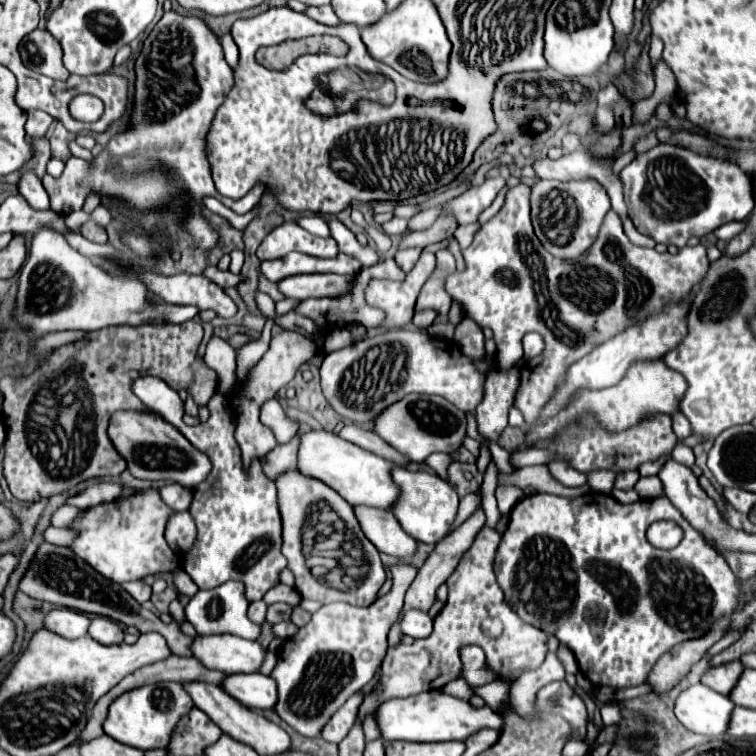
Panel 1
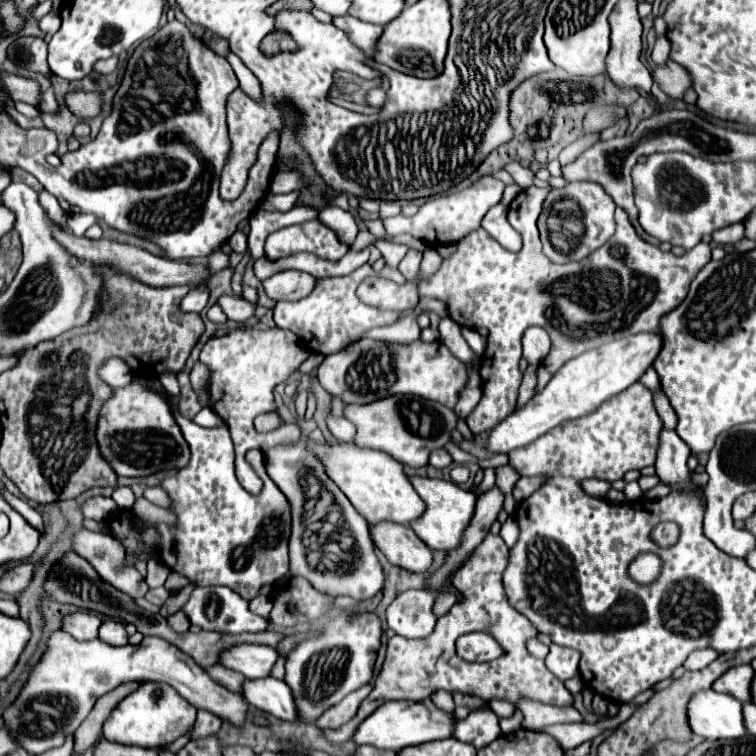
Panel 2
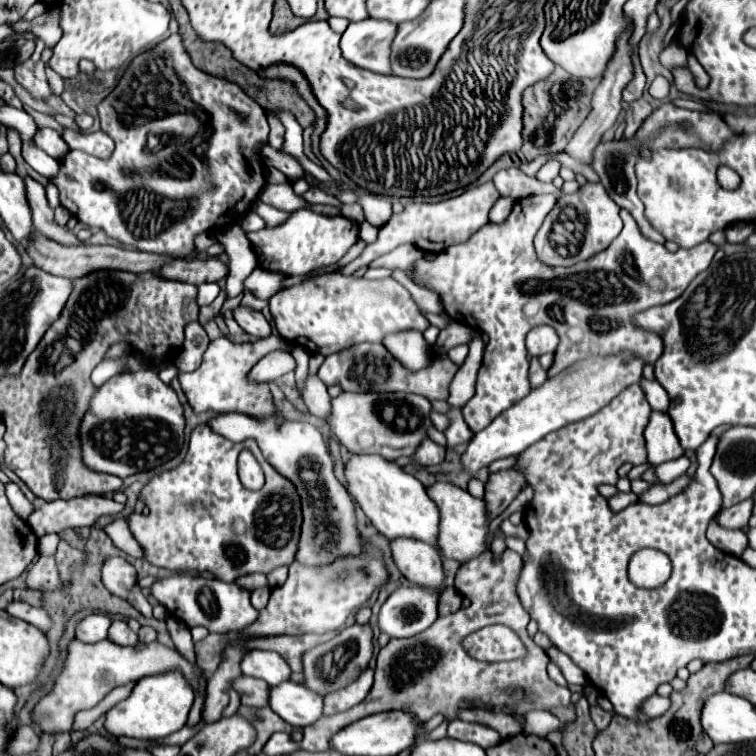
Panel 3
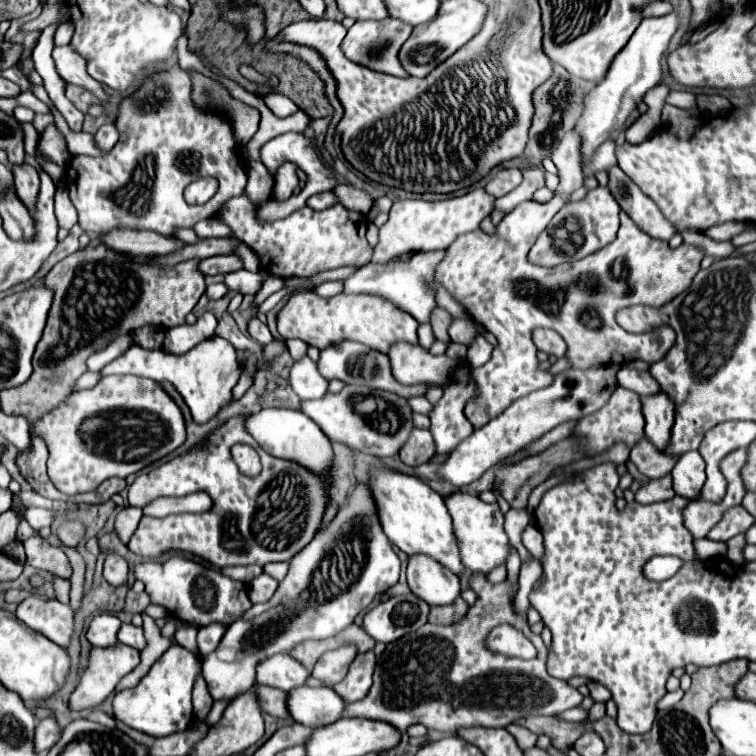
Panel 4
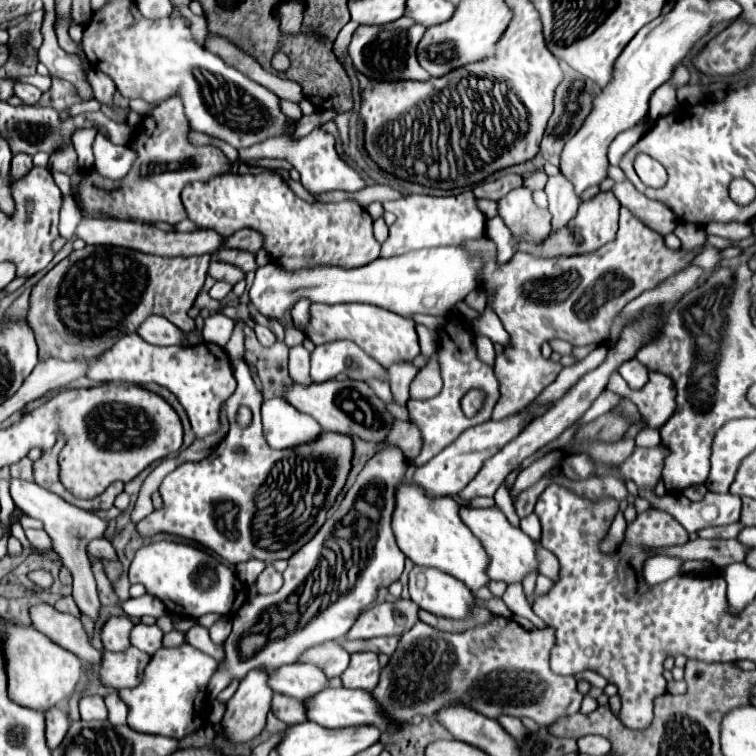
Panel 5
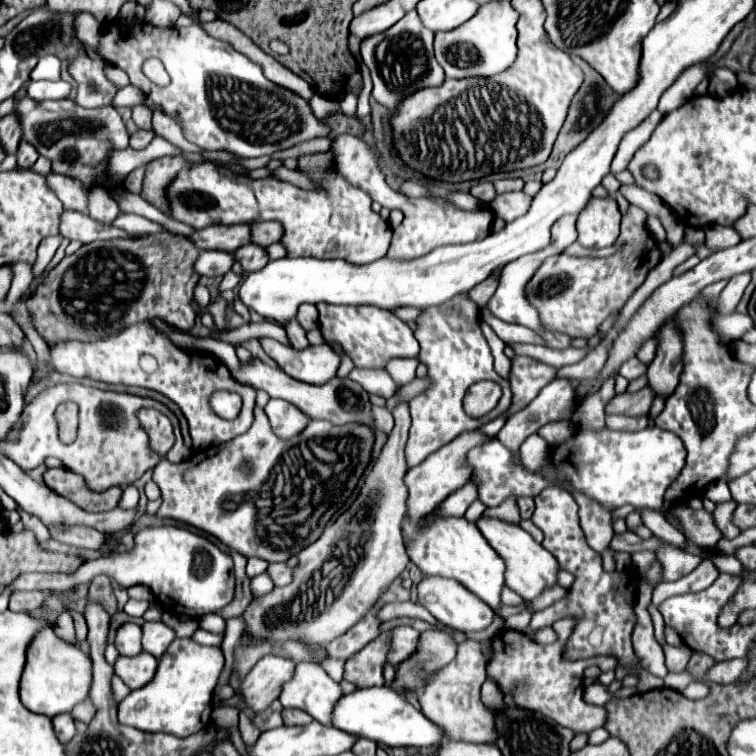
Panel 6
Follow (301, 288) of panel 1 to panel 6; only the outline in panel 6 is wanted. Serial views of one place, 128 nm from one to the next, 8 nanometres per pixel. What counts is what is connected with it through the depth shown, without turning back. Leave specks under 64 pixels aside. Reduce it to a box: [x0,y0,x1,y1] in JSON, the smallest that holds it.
[194,250,234,276]

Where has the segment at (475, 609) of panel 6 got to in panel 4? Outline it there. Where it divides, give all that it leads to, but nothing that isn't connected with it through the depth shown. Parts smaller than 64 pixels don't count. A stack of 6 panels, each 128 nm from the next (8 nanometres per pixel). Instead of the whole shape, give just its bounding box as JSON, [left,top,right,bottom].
[406,556,460,606]

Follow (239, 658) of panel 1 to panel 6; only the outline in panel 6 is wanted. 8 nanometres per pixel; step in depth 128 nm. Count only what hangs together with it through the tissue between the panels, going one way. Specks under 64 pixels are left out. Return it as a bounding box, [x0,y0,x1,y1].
[280,662,344,726]

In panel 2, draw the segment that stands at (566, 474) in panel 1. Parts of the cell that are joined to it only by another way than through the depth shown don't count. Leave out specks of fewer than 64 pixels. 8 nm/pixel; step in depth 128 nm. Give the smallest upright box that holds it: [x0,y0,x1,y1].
[512,478,612,500]

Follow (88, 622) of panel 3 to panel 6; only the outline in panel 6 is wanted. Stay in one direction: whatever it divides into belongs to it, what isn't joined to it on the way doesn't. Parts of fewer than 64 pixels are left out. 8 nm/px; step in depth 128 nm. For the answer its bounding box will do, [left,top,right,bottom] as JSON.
[116,622,144,656]

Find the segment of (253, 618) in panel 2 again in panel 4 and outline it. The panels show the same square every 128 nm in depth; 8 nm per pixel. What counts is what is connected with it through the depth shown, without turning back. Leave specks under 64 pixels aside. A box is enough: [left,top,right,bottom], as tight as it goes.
[134,554,252,626]

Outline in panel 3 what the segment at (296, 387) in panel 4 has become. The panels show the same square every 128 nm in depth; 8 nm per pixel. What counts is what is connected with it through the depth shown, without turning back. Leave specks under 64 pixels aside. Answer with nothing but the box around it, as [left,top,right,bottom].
[302,374,330,420]

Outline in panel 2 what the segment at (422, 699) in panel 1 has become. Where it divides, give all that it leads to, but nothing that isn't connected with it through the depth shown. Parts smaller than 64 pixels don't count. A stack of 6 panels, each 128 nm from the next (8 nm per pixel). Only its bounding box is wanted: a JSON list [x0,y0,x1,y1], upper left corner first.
[352,700,522,752]

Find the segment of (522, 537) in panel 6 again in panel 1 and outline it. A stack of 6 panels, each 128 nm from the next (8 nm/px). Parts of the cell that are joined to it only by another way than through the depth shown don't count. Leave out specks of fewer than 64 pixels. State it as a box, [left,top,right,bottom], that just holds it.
[392,466,458,544]

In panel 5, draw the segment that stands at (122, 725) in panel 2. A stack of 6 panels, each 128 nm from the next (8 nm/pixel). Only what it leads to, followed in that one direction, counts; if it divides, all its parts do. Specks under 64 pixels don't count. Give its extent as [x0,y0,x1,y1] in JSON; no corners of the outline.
[120,644,218,740]

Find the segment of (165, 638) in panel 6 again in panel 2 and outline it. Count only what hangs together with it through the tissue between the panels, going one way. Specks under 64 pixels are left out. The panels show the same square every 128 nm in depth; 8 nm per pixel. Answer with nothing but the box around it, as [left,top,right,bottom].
[100,620,128,646]

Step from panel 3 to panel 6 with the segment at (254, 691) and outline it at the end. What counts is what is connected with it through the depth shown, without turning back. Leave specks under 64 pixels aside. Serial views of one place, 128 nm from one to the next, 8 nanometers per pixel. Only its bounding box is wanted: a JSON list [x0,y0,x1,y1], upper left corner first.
[282,710,312,726]

